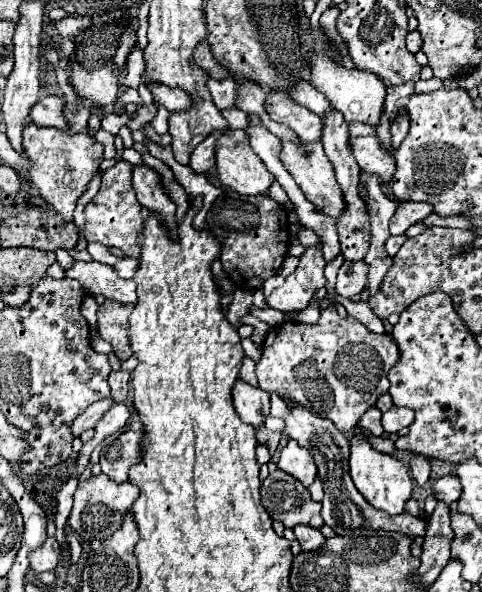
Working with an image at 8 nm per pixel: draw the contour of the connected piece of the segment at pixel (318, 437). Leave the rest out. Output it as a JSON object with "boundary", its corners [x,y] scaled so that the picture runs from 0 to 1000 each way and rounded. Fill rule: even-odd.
{"boundary":[[[602,691],[602,701],[593,704],[593,731],[598,738],[614,742],[622,755],[639,758],[651,772],[651,782],[660,789],[660,802],[672,816],[672,843],[668,843],[668,873],[680,890],[689,890],[701,904],[751,904],[755,897],[772,894],[797,894],[797,897],[834,897],[851,907],[880,904],[884,883],[851,867],[834,870],[805,870],[797,863],[784,863],[780,856],[768,856],[763,846],[739,829],[726,802],[722,802],[722,752],[714,731],[701,728],[701,721],[680,711],[664,708],[660,701],[643,701],[643,694],[627,691]]]}

